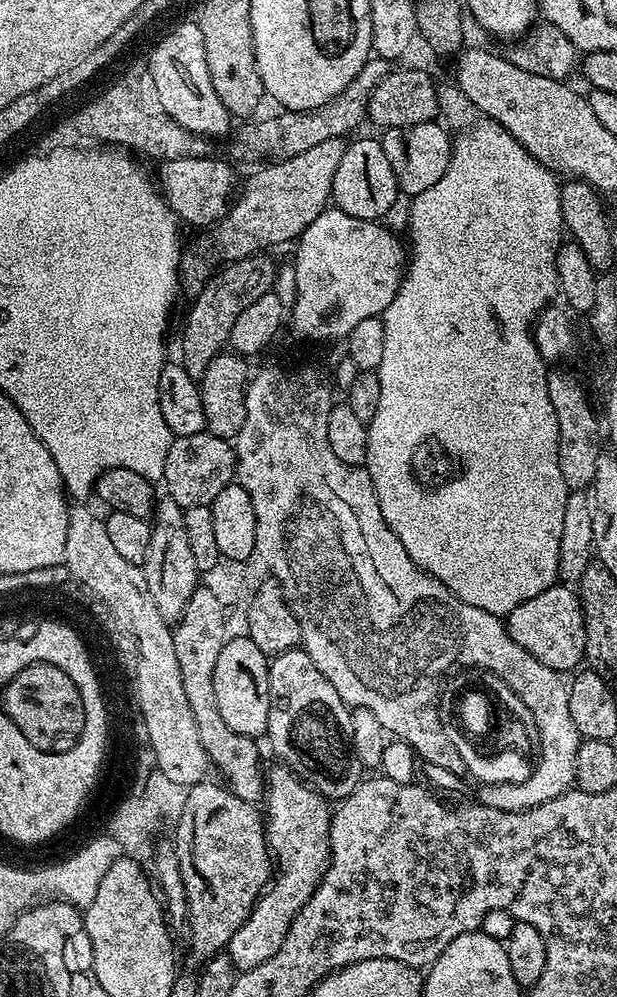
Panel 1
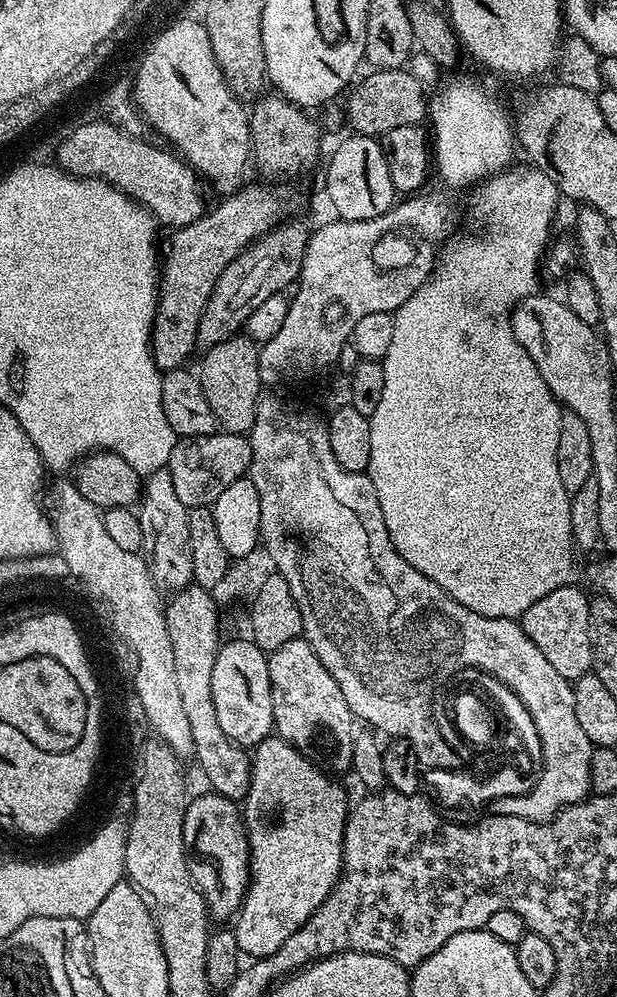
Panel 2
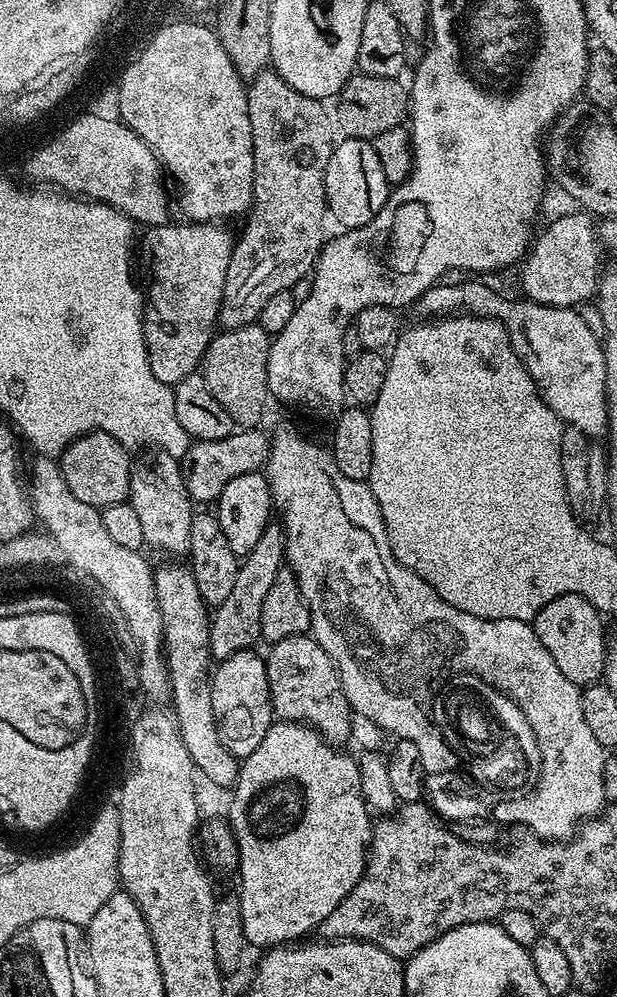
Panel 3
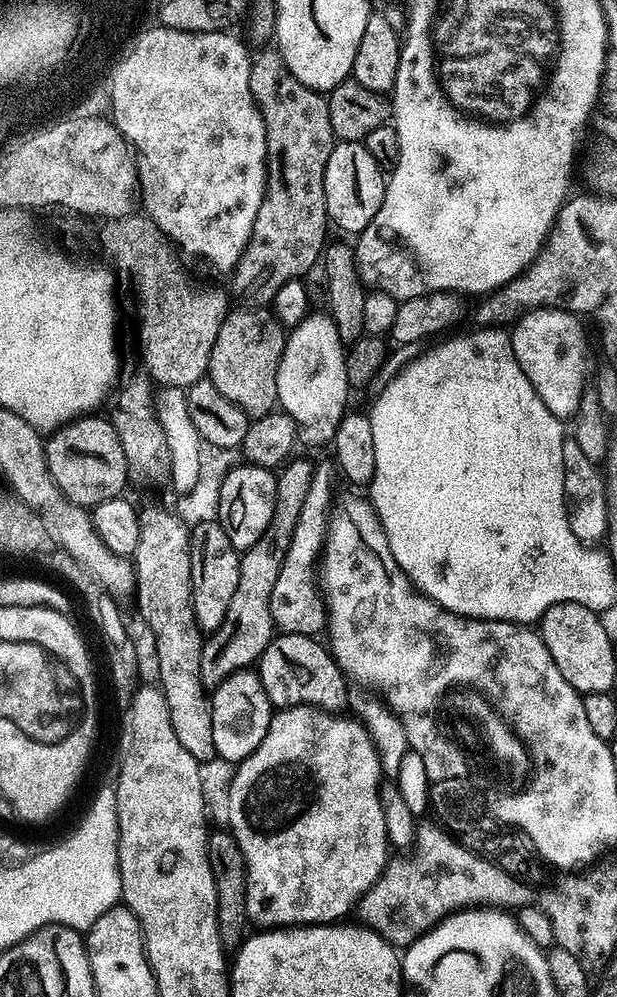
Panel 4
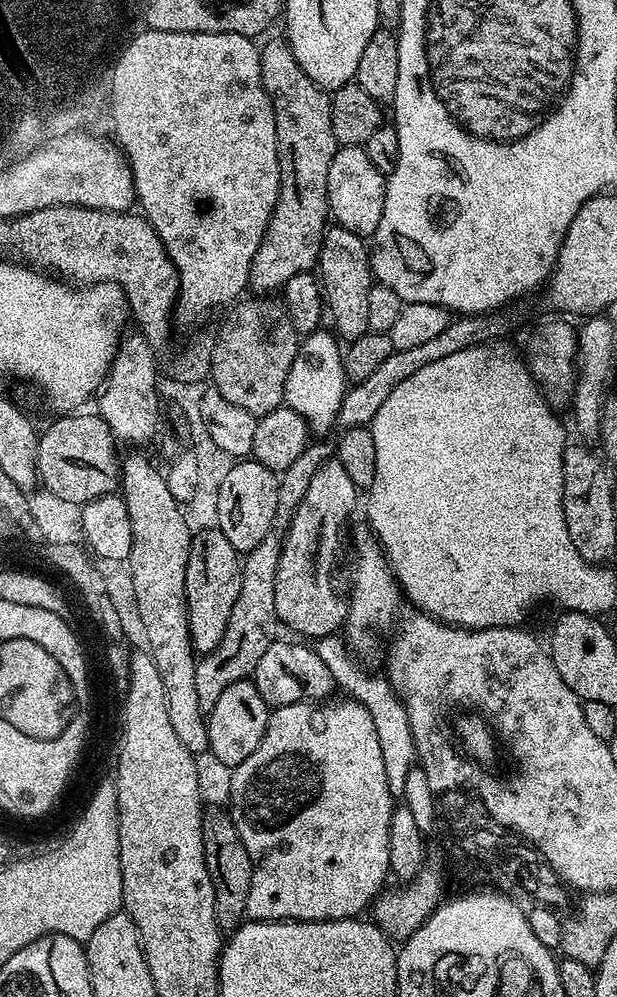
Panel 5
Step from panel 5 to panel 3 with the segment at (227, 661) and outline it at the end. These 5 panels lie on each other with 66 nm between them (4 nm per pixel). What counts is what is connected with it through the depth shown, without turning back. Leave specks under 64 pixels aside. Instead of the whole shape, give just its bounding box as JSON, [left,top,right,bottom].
[210,522,286,662]

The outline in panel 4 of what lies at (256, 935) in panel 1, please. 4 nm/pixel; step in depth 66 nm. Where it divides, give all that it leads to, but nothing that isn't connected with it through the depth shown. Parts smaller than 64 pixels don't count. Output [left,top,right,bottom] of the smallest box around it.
[228,704,390,930]

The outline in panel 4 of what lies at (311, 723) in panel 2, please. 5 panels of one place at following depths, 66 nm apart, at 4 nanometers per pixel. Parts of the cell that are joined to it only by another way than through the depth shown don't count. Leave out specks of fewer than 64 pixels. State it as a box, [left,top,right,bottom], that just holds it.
[258,635,349,714]

